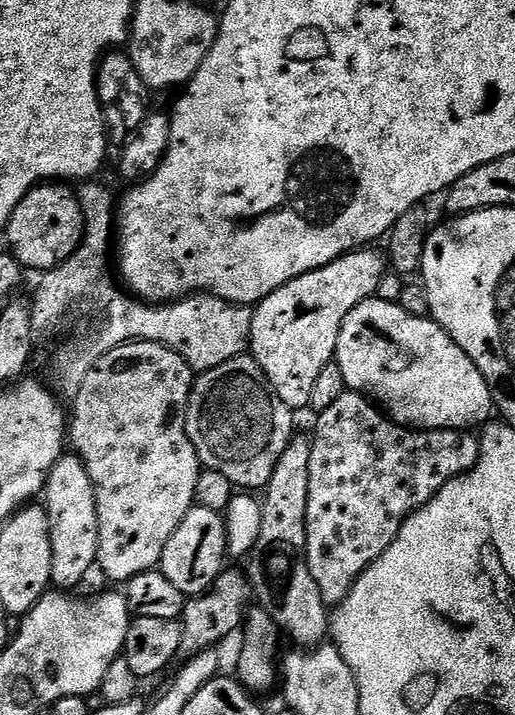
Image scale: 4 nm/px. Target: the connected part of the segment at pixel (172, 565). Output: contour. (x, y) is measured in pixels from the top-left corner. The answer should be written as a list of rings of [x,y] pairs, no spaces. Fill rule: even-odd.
[[[194,506],[182,518],[178,530],[170,534],[170,542],[166,542],[166,550],[162,550],[162,558],[158,570],[182,590],[186,598],[195,598],[204,595],[212,583],[225,571],[224,558],[229,555],[227,526],[225,517],[214,510]]]

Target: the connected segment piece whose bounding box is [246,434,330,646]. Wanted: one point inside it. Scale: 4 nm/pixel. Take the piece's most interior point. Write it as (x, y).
(279, 577)

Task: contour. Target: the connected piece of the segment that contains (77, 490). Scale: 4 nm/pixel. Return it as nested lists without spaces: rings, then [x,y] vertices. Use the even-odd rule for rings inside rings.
[[[65,454],[50,470],[44,484],[43,503],[48,509],[50,522],[50,550],[52,551],[52,584],[60,590],[76,590],[76,587],[97,567],[98,558],[98,506],[94,494],[94,482],[79,456]]]

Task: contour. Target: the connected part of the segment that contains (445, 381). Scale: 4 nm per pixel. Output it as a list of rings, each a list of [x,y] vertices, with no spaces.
[[[363,300],[352,311],[350,319],[342,322],[334,363],[342,370],[342,378],[346,378],[346,389],[368,397],[397,424],[403,424],[409,430],[472,430],[475,429],[475,424],[483,426],[493,419],[492,392],[478,366],[470,362],[468,355],[435,320],[406,313],[399,303],[391,300]]]

